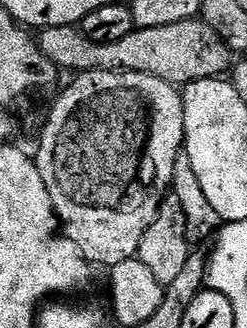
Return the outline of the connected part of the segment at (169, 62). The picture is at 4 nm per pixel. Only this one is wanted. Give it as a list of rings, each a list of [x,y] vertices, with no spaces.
[[[198,17],[191,21],[178,21],[176,25],[162,25],[155,29],[134,29],[119,41],[111,45],[98,45],[91,41],[76,26],[47,27],[40,32],[39,44],[43,57],[54,63],[58,69],[65,67],[72,73],[82,71],[134,71],[147,77],[159,77],[174,85],[184,85],[215,79],[224,76],[230,70],[231,52],[229,47]]]

